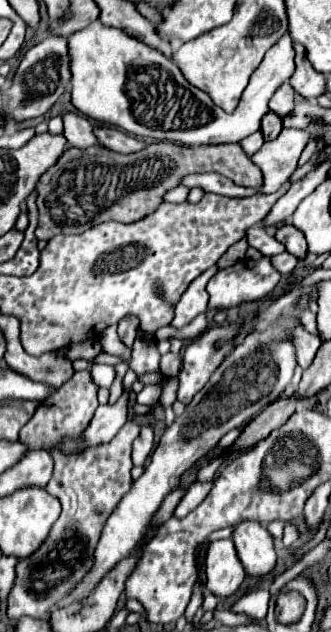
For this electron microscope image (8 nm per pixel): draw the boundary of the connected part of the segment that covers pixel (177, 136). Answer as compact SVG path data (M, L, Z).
M100 20L92 22L84 30L78 30L68 36L68 56L70 56L70 72L72 72L72 104L76 110L92 120L104 122L108 126L118 126L120 130L136 136L148 136L156 140L166 142L178 142L186 146L198 146L198 144L224 144L224 142L240 142L242 138L250 136L252 132L260 130L260 122L266 116L268 102L274 96L274 92L290 78L294 72L294 50L292 40L288 34L284 34L278 44L274 44L258 70L250 78L250 86L246 86L246 94L242 94L238 108L232 114L226 114L222 108L214 106L208 98L208 94L200 92L198 88L190 86L190 82L182 76L178 66L166 58L162 52L138 42L136 38L130 38L126 32L118 28L104 26Z

